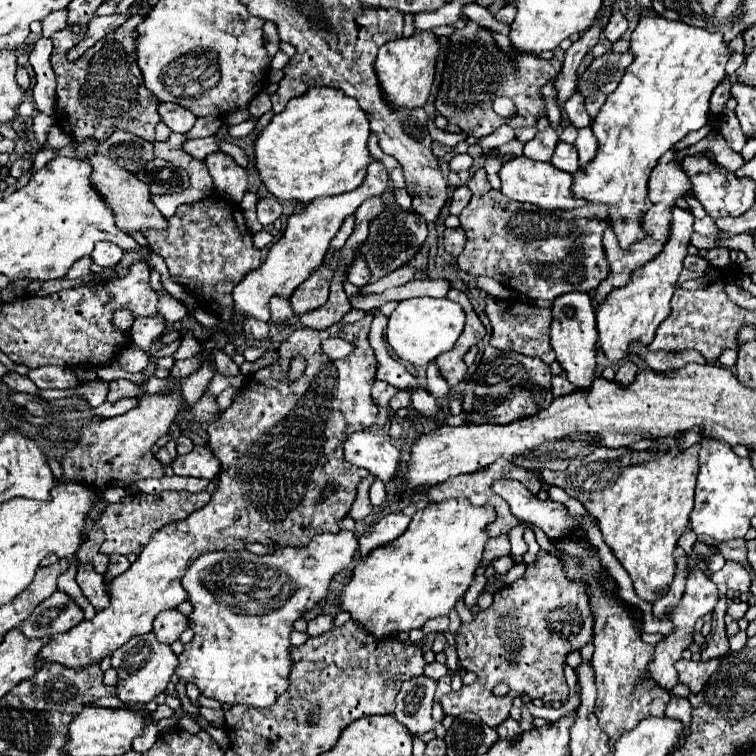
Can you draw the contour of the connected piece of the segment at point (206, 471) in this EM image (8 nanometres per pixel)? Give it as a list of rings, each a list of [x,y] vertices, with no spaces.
[[[194,445],[194,449],[188,455],[176,457],[172,469],[174,469],[174,475],[202,477],[212,481],[216,475],[220,475],[222,465],[208,445]]]

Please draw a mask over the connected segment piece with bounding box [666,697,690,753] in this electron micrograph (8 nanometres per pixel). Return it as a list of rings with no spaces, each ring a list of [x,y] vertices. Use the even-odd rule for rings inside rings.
[[[672,697],[670,703],[668,703],[668,709],[666,709],[666,717],[678,719],[684,725],[684,731],[680,733],[678,743],[670,749],[670,753],[674,753],[686,741],[686,737],[690,733],[690,703],[686,699],[682,699],[682,697]]]

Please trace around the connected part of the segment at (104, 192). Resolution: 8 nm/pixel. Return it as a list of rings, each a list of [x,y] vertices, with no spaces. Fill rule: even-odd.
[[[90,155],[90,157],[86,157],[86,163],[92,165],[92,181],[90,183],[94,185],[94,189],[98,189],[100,197],[106,199],[110,209],[114,209],[114,219],[116,219],[118,229],[122,229],[124,233],[140,231],[140,229],[146,229],[146,227],[166,229],[166,217],[160,215],[158,209],[154,207],[154,203],[150,201],[150,189],[148,189],[146,183],[138,181],[130,171],[120,167],[110,157]]]

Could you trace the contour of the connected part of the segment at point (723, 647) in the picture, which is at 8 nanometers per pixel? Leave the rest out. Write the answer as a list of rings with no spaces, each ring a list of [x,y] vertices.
[[[726,607],[718,615],[716,615],[716,609],[712,613],[714,615],[714,619],[712,619],[712,631],[706,635],[708,647],[702,651],[702,661],[720,659],[720,657],[724,657],[724,655],[730,653],[726,629],[724,629],[724,613],[726,613]]]

